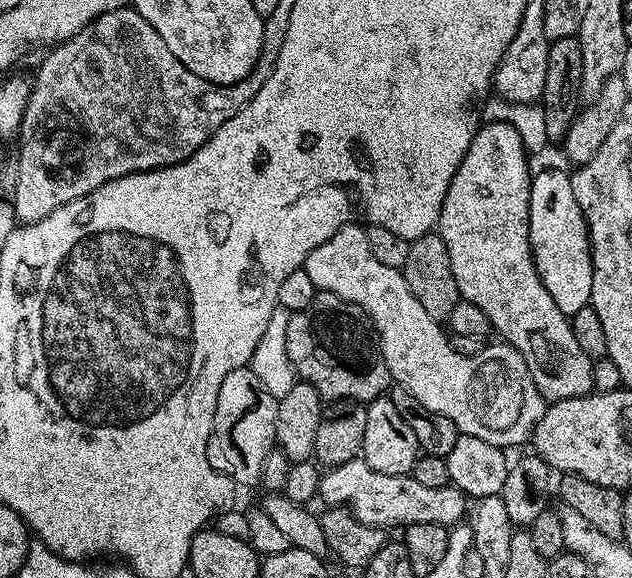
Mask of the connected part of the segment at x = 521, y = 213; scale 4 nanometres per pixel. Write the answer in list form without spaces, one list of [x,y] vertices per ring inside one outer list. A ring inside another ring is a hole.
[[[491,120],[483,123],[478,129],[478,133],[472,138],[472,146],[468,146],[468,154],[464,154],[464,162],[460,162],[460,170],[452,178],[452,186],[448,186],[448,194],[444,194],[444,206],[440,210],[437,233],[444,238],[444,246],[448,246],[448,258],[452,258],[452,275],[456,277],[456,286],[458,287],[459,297],[468,302],[480,306],[484,314],[488,317],[491,329],[495,333],[499,332],[501,339],[510,344],[528,362],[528,374],[532,374],[532,382],[536,382],[536,390],[548,402],[563,400],[564,398],[580,398],[589,396],[595,391],[594,387],[594,361],[584,350],[580,350],[580,345],[576,342],[576,334],[572,334],[570,317],[564,315],[560,306],[552,302],[552,294],[544,290],[544,282],[540,282],[540,274],[536,274],[534,259],[530,253],[530,235],[528,234],[528,206],[530,205],[530,182],[532,179],[532,167],[528,161],[528,153],[520,134],[511,124],[506,124],[502,120]]]

